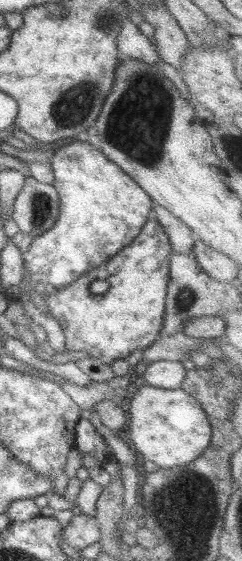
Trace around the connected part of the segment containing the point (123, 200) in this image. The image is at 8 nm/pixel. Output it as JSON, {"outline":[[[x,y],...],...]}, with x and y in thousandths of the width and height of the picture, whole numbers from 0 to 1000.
{"outline":[[[306,251],[207,275],[202,296],[219,312],[215,335],[240,351],[240,385],[207,410],[128,426],[103,451],[87,451],[95,476],[124,506],[178,504],[198,517],[256,515],[322,490],[421,472],[521,435],[545,433],[628,381],[624,357],[475,291],[463,291],[384,255]]]}

